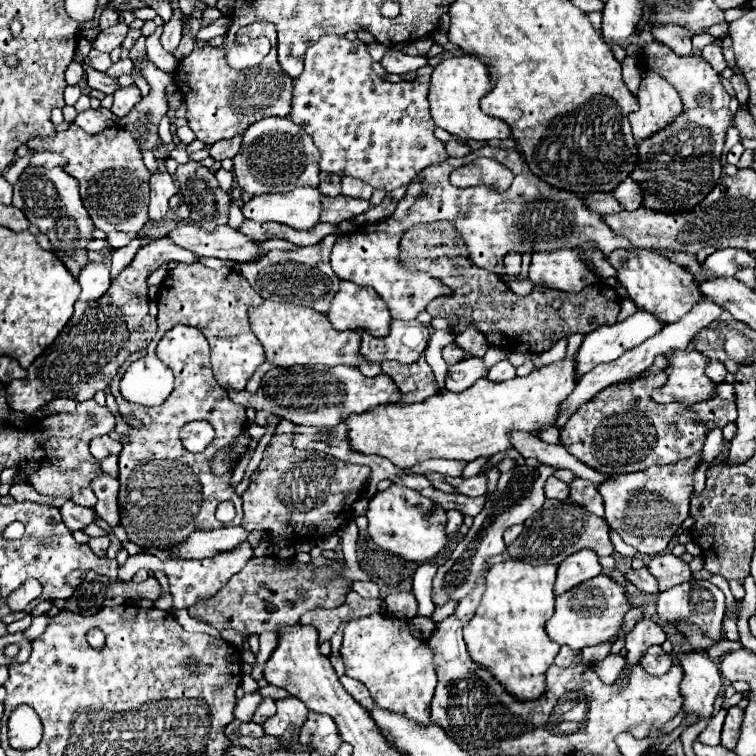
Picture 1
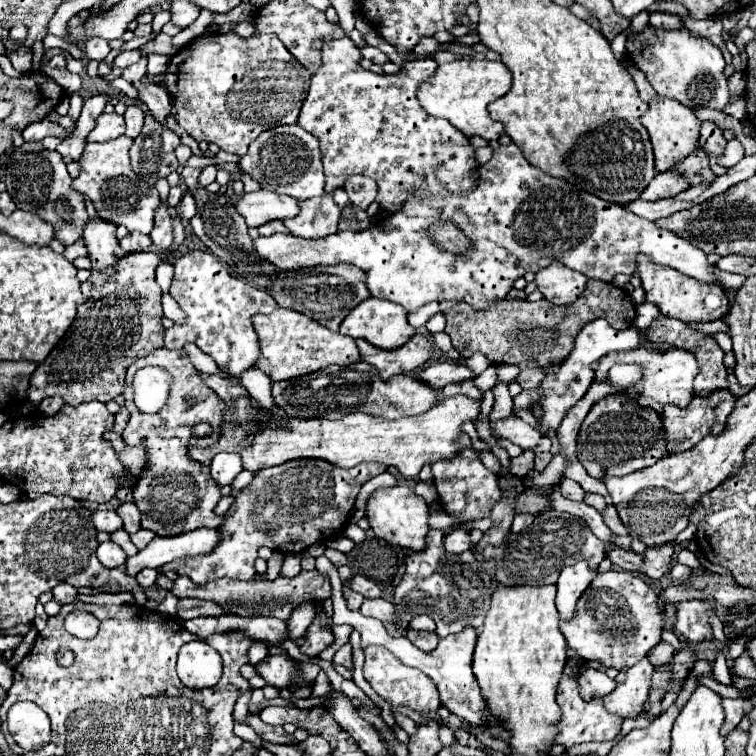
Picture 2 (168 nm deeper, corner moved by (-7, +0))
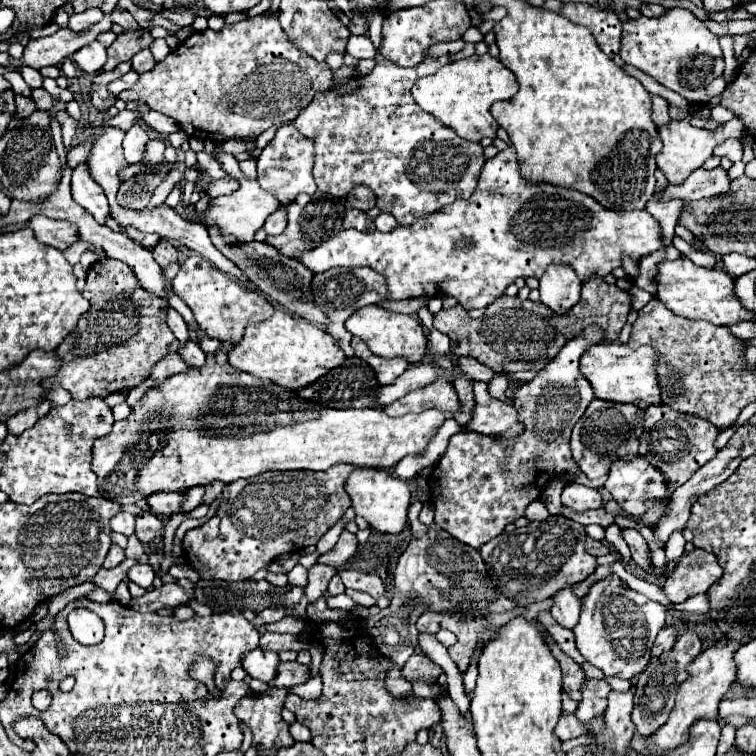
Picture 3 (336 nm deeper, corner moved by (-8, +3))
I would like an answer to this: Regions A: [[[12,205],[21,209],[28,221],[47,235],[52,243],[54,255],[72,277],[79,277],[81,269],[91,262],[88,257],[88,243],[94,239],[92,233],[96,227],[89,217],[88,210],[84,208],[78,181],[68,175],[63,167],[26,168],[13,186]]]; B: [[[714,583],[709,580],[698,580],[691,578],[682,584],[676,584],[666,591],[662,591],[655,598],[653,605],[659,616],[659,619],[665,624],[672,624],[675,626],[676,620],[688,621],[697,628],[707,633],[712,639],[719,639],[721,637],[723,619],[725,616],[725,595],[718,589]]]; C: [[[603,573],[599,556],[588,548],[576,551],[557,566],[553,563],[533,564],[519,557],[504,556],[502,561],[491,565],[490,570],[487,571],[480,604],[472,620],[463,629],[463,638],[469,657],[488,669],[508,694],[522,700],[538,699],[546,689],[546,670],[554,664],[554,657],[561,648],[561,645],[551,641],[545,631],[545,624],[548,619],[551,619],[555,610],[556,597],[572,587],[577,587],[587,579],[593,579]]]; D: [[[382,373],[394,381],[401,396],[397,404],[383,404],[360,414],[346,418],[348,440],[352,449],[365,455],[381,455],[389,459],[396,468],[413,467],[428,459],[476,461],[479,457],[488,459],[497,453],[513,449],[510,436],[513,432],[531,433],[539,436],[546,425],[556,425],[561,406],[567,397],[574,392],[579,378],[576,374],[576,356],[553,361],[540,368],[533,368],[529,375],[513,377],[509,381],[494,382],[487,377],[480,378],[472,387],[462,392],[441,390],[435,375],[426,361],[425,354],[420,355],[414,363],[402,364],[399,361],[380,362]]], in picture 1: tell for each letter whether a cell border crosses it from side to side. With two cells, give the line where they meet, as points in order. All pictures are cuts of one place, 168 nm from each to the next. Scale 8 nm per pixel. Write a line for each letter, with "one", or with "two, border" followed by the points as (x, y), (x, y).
A: one
B: one
C: two, border (557, 566), (553, 587), (556, 596)
D: two, border (441, 392), (429, 396), (422, 402), (397, 404)

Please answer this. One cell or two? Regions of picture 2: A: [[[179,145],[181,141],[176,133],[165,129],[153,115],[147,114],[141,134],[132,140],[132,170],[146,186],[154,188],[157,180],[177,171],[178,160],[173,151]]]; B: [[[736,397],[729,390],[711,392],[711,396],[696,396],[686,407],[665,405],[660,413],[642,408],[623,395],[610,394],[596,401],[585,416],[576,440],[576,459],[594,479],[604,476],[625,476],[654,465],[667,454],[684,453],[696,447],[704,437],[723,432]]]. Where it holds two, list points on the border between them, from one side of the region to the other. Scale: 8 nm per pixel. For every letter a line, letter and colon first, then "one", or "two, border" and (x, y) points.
A: one
B: two, border (660, 413), (662, 429), (665, 433), (663, 444), (668, 453)

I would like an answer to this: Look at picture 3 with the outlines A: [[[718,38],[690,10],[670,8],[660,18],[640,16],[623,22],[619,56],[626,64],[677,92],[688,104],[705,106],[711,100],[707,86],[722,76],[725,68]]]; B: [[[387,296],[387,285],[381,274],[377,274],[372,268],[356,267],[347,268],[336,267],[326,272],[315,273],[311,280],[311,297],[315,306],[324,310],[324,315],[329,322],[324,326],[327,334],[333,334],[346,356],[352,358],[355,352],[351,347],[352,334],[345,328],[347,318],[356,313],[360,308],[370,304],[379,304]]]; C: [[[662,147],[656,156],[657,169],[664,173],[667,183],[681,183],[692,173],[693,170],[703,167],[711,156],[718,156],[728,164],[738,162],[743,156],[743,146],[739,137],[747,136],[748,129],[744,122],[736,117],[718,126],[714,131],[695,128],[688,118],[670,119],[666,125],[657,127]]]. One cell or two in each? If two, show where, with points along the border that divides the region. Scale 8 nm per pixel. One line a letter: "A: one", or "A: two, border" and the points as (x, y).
A: one
B: one
C: two, border (737, 139), (728, 138), (724, 140), (713, 150), (713, 154)

